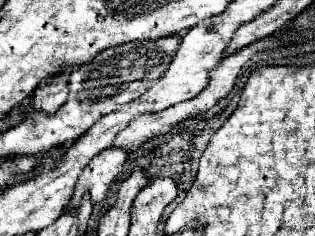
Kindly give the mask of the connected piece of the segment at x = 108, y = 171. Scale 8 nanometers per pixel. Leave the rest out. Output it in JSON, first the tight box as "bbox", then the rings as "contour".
{"bbox":[67,147,129,209],"contour":[[[109,147],[103,153],[97,153],[79,175],[73,199],[67,209],[75,209],[75,205],[79,205],[79,197],[83,197],[85,191],[91,193],[93,203],[103,201],[115,177],[123,171],[127,159],[129,159],[127,149],[119,149],[119,147]]]}

